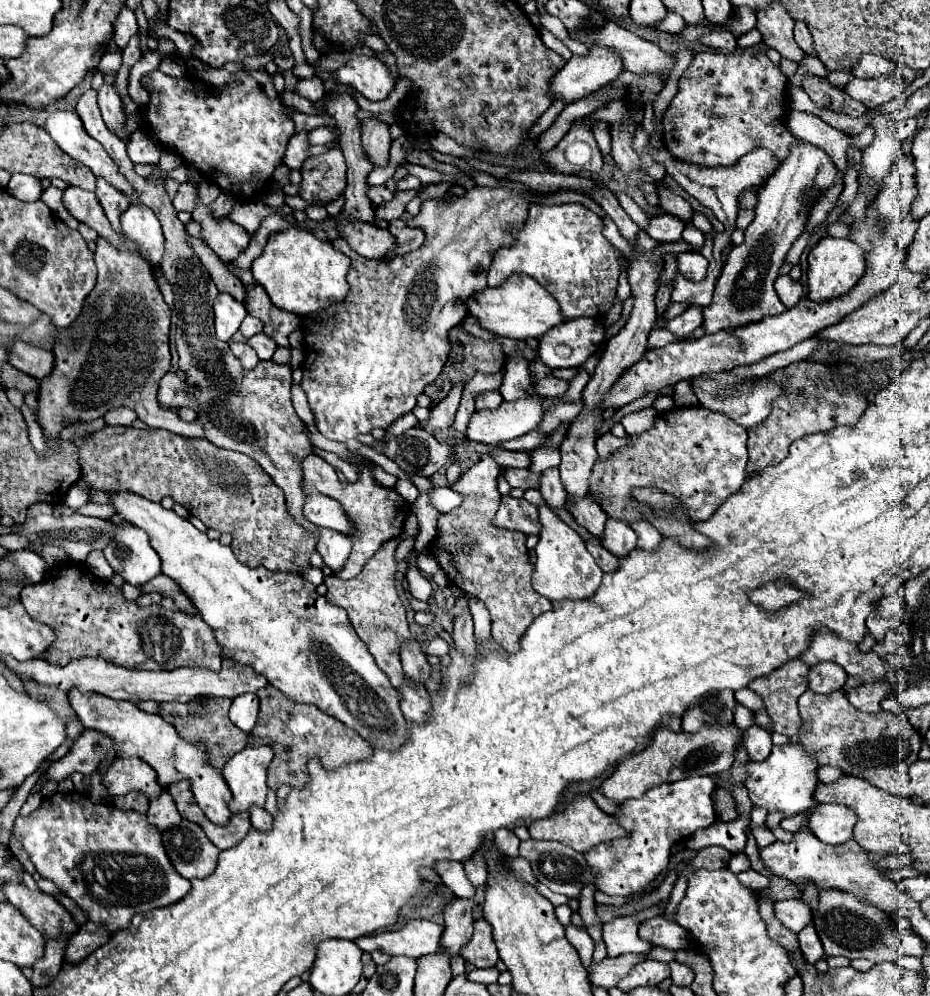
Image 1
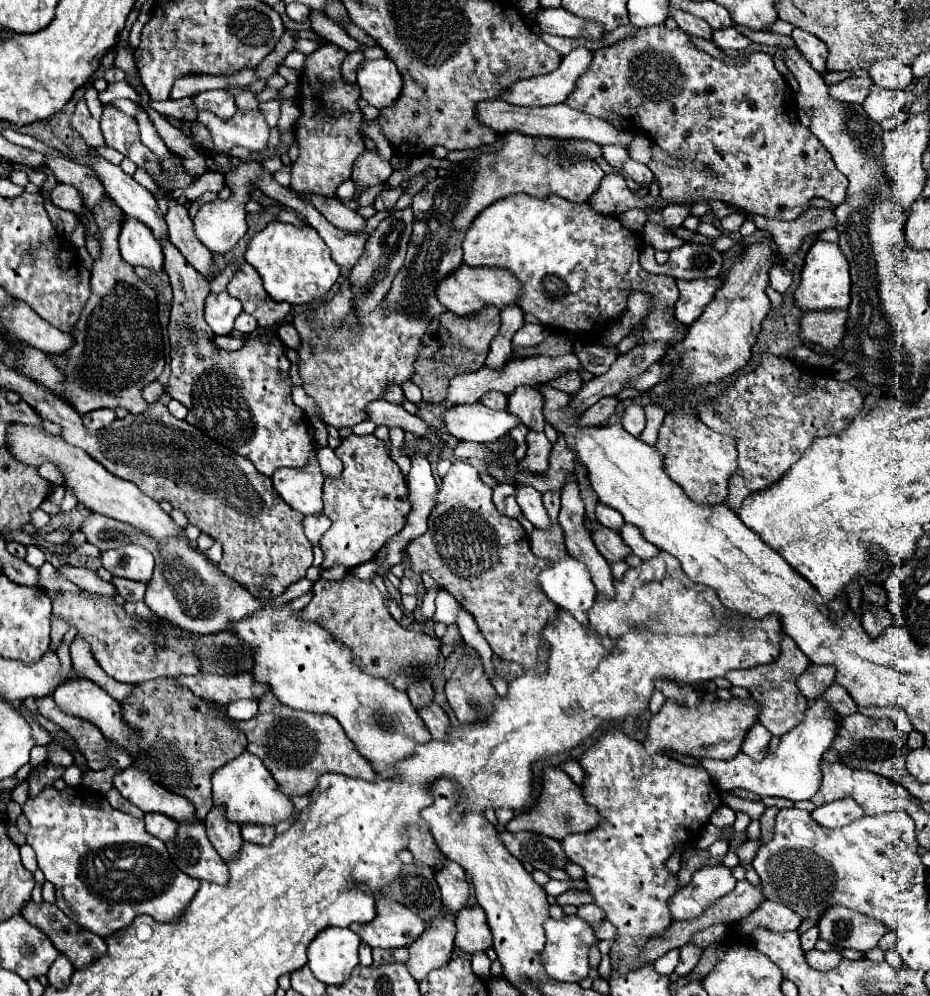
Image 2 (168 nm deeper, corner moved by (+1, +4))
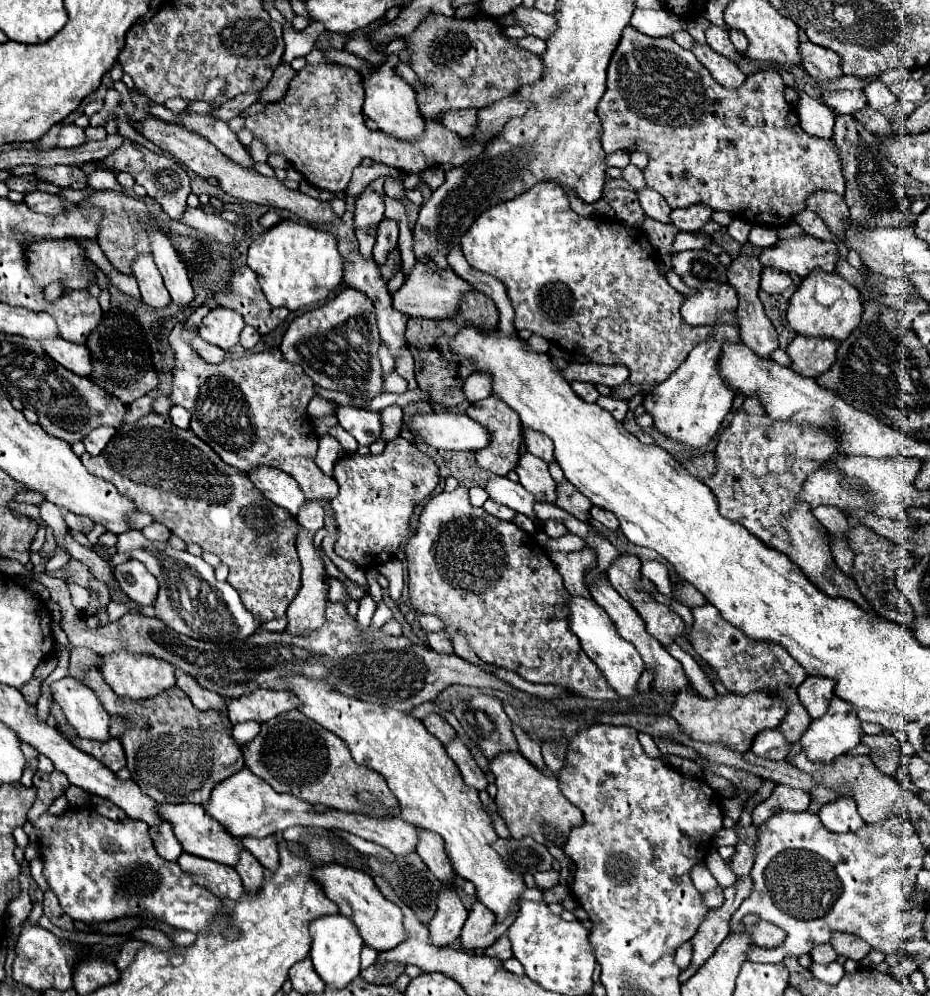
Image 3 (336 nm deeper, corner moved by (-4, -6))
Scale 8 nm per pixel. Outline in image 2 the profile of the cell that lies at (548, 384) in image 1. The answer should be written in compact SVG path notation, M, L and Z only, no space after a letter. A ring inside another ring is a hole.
M567 371L561 377L557 377L555 381L549 381L549 385L555 387L555 389L559 389L559 391L565 391L569 395L575 395L581 389L583 381L581 381L581 377L579 377L577 371Z

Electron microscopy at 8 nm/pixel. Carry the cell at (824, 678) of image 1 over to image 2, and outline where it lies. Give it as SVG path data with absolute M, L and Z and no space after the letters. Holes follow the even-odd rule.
M809 665L807 671L797 679L797 687L807 701L819 699L835 679L835 667L831 665Z

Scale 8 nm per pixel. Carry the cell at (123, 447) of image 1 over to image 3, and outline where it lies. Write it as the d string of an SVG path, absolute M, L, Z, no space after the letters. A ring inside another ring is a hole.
M150 413L132 425L120 427L100 455L84 453L80 459L92 475L108 479L124 497L132 499L138 511L150 513L154 521L166 525L186 543L198 543L204 551L216 553L220 561L230 567L228 583L240 593L244 605L254 615L260 615L264 621L286 615L288 605L298 595L302 571L296 553L296 519L286 509L268 501L244 471L224 463L220 455L190 429L178 429L168 415Z

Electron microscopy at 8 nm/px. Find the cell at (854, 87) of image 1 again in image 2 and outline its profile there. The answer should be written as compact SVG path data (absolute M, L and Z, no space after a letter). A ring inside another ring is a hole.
M849 77L845 81L833 83L829 85L829 93L831 97L835 97L837 101L845 101L845 103L863 103L869 87L873 85L871 79L861 79L861 77Z

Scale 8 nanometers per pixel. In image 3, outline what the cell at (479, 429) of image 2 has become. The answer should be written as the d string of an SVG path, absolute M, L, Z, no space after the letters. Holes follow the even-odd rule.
M422 413L408 421L408 429L428 445L444 451L478 451L488 447L492 431L464 413Z

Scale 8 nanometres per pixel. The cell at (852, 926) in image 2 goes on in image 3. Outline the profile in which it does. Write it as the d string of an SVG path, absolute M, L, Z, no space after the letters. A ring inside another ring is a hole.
M834 931L830 943L838 951L838 955L844 955L844 957L854 959L854 961L862 961L870 953L870 949L872 949L860 937L856 937L852 933L842 933L842 931Z

